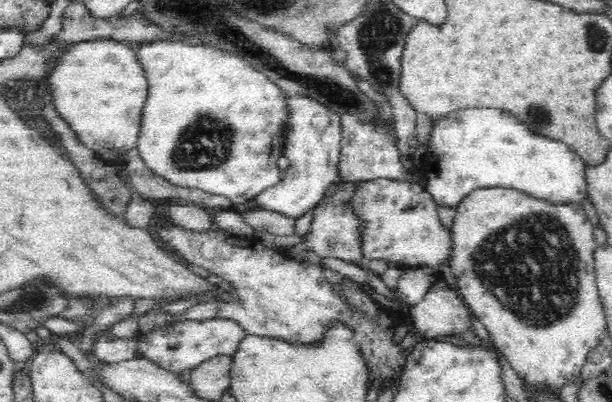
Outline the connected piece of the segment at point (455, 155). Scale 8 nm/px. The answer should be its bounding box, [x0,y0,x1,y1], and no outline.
[422,108,588,208]

